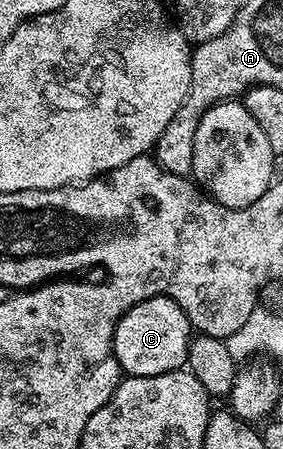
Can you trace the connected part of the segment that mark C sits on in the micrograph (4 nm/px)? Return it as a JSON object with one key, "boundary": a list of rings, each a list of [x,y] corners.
{"boundary":[[[154,295],[133,305],[117,321],[113,349],[120,372],[130,377],[153,377],[180,370],[187,362],[187,350],[193,338],[191,316],[186,315],[169,297]]]}

